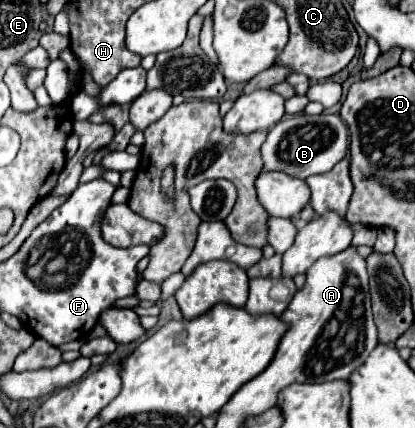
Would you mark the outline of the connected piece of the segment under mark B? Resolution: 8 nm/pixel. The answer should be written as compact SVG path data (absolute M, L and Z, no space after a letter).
M290 115L268 131L260 147L264 171L282 171L286 175L306 179L316 173L330 171L348 151L348 129L338 115Z

